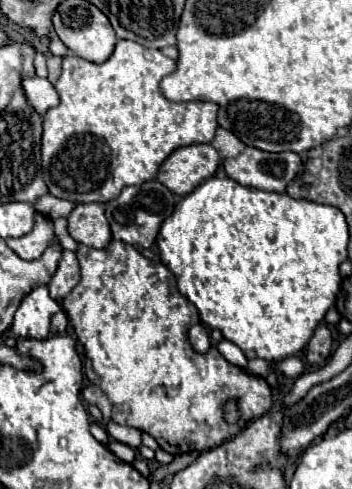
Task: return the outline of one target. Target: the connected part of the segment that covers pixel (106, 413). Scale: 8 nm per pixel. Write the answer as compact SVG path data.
M97 385L85 387L85 389L81 391L81 395L83 395L83 399L85 399L87 403L97 405L97 407L101 409L101 413L103 413L103 423L107 423L107 421L111 419L111 403L109 403L107 395L105 395Z

